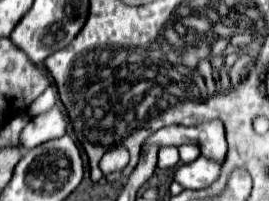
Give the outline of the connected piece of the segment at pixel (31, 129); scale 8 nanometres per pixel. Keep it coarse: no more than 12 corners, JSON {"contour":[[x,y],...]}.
{"contour":[[60,105],[36,115],[24,127],[24,149],[68,133],[68,115]]}

